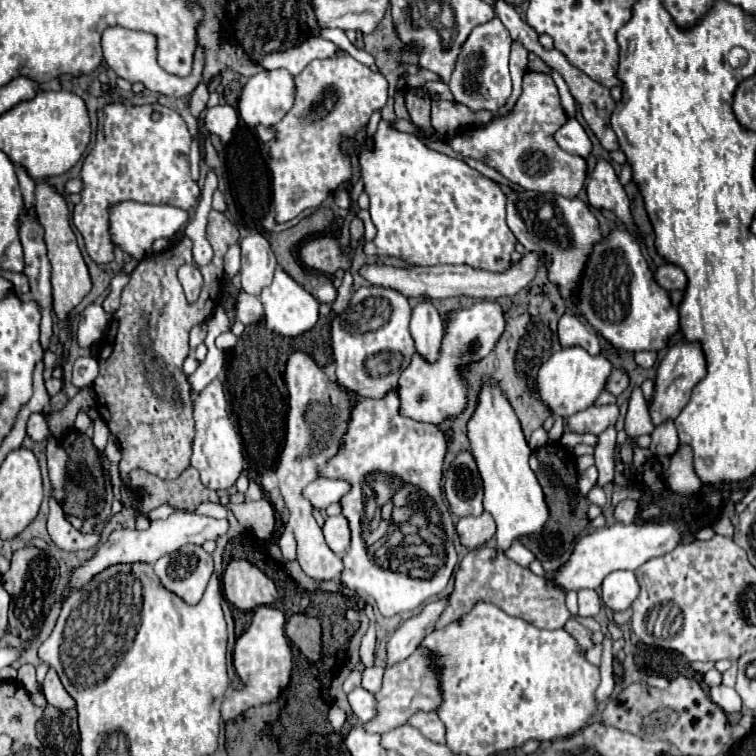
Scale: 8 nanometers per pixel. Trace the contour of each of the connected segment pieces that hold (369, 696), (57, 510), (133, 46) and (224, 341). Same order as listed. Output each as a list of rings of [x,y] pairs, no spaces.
[[[356,688],[348,694],[352,712],[360,718],[360,722],[370,722],[376,716],[376,698],[372,692],[364,688]]]
[[[50,498],[50,516],[47,519],[47,531],[52,538],[52,542],[66,550],[66,552],[78,552],[78,550],[88,550],[98,544],[98,534],[82,534],[78,532],[64,516],[64,510],[56,504],[54,498]]]
[[[108,26],[102,32],[102,52],[104,52],[104,60],[108,64],[110,70],[116,72],[116,76],[126,78],[128,82],[142,82],[148,90],[164,94],[164,96],[172,96],[172,98],[184,98],[188,94],[192,94],[192,90],[198,86],[202,72],[204,72],[204,56],[206,50],[202,48],[202,70],[194,70],[188,78],[180,78],[174,74],[168,74],[166,70],[162,70],[162,66],[158,64],[156,58],[156,36],[148,34],[148,32],[136,32],[136,30],[128,30],[122,26]]]
[[[231,330],[228,332],[224,332],[216,338],[215,345],[222,351],[227,351],[231,348],[234,348],[237,344],[238,338],[232,334]]]

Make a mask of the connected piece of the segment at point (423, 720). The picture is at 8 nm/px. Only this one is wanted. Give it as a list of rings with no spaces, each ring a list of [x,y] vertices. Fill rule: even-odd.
[[[418,712],[410,718],[410,724],[418,728],[428,740],[436,744],[444,744],[444,724],[436,712]]]

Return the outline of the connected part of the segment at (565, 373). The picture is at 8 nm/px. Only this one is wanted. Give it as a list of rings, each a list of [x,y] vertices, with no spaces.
[[[582,346],[562,348],[550,356],[550,360],[538,372],[538,388],[546,406],[552,408],[556,416],[568,418],[580,410],[586,410],[596,402],[600,392],[606,388],[606,382],[612,372],[612,362],[604,354],[588,354]]]

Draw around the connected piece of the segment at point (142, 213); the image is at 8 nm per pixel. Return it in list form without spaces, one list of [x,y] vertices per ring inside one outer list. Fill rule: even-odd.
[[[122,202],[112,206],[110,210],[110,234],[112,240],[128,252],[132,258],[142,260],[152,254],[154,240],[160,238],[172,238],[182,226],[186,226],[190,220],[190,214],[182,208],[174,206],[152,206],[152,204],[138,204],[138,202]]]

